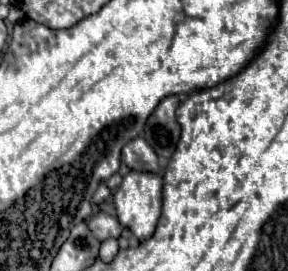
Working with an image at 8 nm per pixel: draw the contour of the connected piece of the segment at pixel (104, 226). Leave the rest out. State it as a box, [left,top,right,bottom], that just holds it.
[88,211,122,241]

